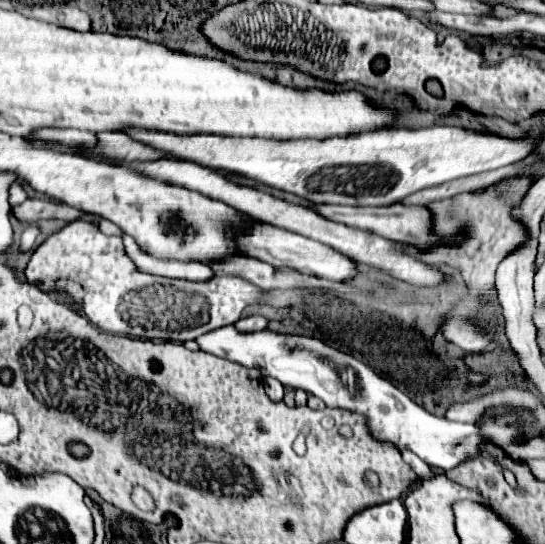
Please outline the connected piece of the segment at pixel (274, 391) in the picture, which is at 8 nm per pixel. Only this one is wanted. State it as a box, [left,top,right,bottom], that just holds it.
[265,379,283,401]

